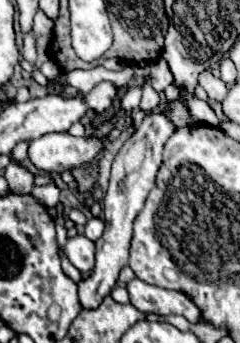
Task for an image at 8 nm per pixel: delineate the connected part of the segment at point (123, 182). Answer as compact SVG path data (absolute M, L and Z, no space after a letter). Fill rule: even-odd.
M151 112L145 116L141 126L135 130L135 134L125 140L121 150L115 156L113 168L111 168L111 180L109 190L103 198L103 222L105 232L95 242L97 254L95 254L95 268L89 278L79 282L79 302L85 310L95 310L101 306L101 302L111 294L111 290L117 284L121 268L129 260L129 242L131 242L131 226L139 210L143 208L143 202L149 194L149 190L155 186L155 174L161 166L161 152L167 142L167 138L175 132L175 126L169 122L169 118L161 112Z

